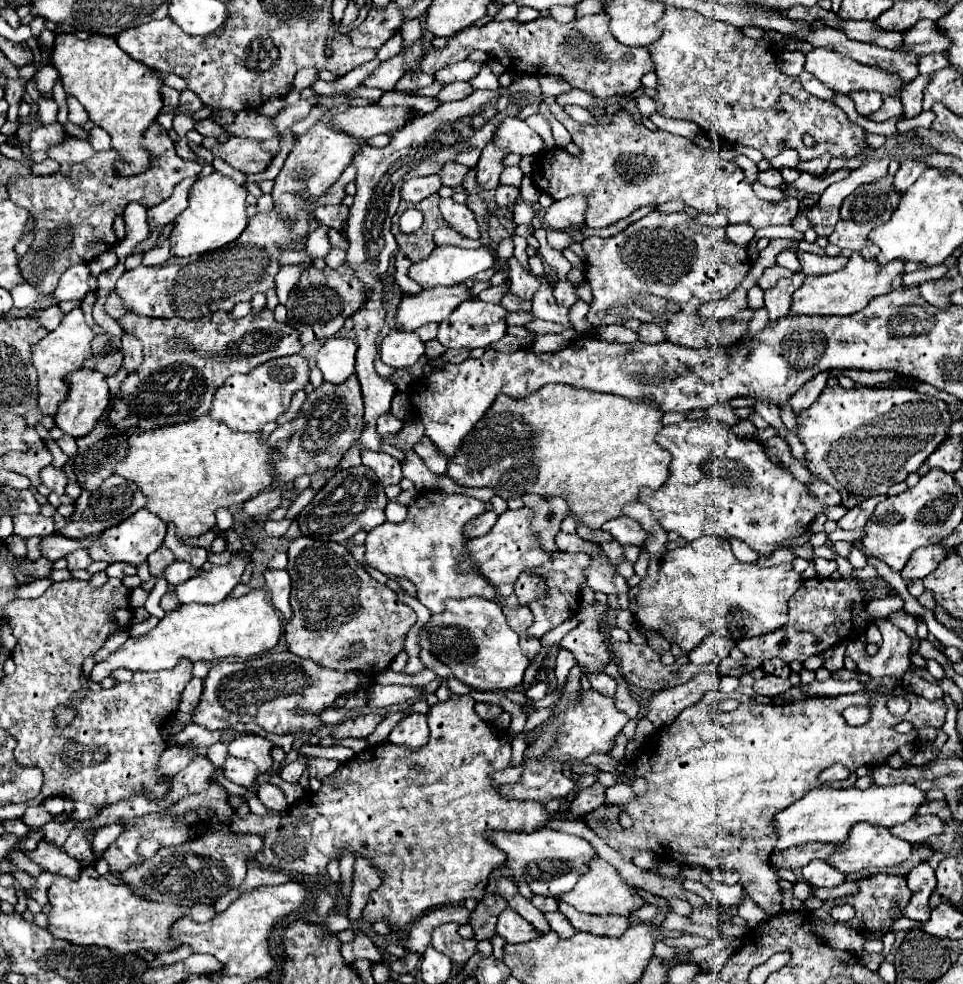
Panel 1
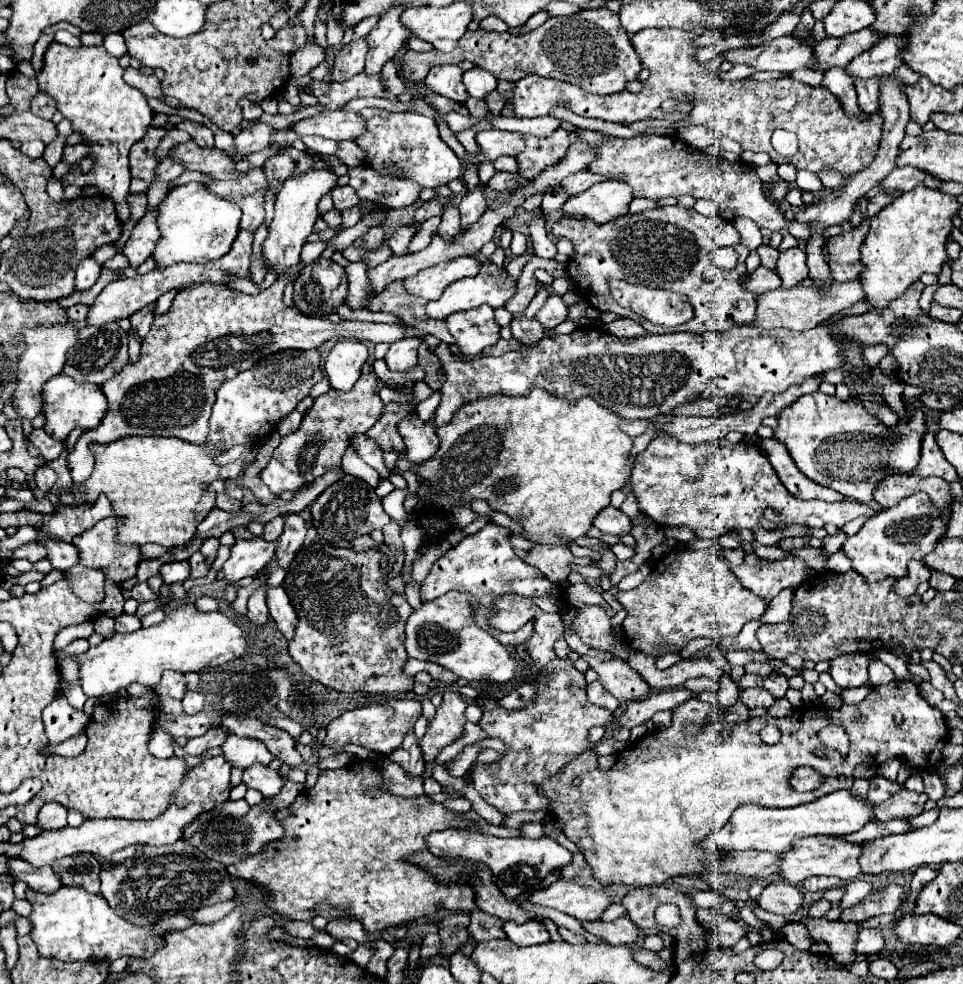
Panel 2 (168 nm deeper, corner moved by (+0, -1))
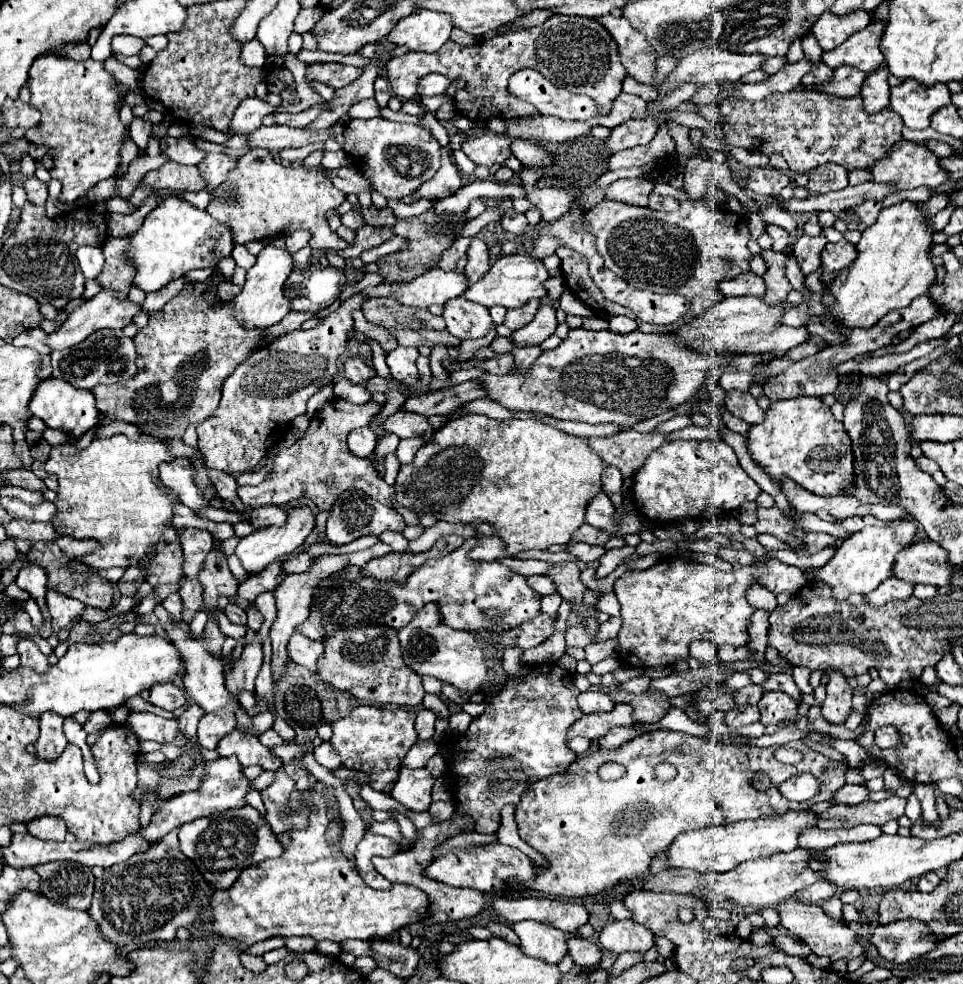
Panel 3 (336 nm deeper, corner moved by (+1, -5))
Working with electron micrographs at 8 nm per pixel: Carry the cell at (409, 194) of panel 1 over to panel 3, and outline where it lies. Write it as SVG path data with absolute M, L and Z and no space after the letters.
M347 166L331 170L331 184L335 184L343 194L359 194L359 190L369 186L369 180L359 172L359 168Z

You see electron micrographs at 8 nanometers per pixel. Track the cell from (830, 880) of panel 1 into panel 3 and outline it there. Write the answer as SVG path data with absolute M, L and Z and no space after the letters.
M817 880L815 884L811 884L811 886L807 886L807 888L803 888L803 890L799 890L797 894L795 894L795 898L797 900L801 900L803 904L823 904L825 900L829 900L831 896L835 896L835 886L833 884L829 884L829 882L825 882L825 880Z

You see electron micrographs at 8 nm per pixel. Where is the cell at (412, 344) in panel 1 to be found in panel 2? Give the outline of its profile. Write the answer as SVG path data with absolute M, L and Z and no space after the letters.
M404 338L398 340L394 344L390 344L390 350L386 352L386 364L390 370L410 370L416 366L416 354L418 354L418 346L420 346L420 338Z

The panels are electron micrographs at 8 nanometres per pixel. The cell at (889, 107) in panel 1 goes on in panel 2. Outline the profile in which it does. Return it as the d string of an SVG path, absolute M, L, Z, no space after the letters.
M832 68L824 72L824 86L840 100L840 106L848 116L856 116L858 120L866 120L868 114L862 112L856 104L856 92L852 88L852 78L842 74L842 68Z

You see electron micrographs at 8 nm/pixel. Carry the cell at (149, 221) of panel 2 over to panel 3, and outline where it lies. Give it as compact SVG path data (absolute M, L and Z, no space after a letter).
M109 236L105 240L103 254L105 254L105 266L103 272L95 278L95 282L101 288L119 292L119 296L127 296L131 290L131 280L135 276L135 268L127 262L125 250L129 246L129 238L113 238Z

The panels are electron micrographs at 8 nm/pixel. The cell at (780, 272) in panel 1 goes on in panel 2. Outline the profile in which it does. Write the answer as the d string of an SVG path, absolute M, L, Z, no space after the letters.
M758 266L758 268L750 274L746 288L748 288L750 292L754 292L754 294L768 292L768 290L772 290L772 288L780 288L780 278L778 278L778 274L776 274L774 270L768 270L768 268L764 268L764 266Z

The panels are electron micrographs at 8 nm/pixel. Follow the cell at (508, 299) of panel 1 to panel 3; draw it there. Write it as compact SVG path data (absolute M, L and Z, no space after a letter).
M527 346L527 348L515 348L513 356L515 356L515 366L519 372L523 372L523 376L531 370L531 366L535 364L535 360L539 358L541 348L539 346Z

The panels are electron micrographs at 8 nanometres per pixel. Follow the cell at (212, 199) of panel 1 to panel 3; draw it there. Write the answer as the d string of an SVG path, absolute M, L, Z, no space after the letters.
M177 196L163 198L163 202L145 216L141 228L133 232L129 240L131 248L127 248L127 260L135 262L135 282L131 284L145 294L157 292L193 268L217 266L219 258L229 256L233 250L233 238L225 224L219 224L205 210L193 208Z

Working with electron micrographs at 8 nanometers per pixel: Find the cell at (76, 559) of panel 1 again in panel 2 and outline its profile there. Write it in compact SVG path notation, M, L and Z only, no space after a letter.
M40 538L38 542L48 546L48 560L52 562L54 568L68 570L80 562L80 552L74 544L66 544L66 542L50 540L50 538Z

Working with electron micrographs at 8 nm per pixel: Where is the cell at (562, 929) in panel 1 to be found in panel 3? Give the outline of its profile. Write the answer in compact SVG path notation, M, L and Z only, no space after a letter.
M587 938L569 940L569 954L577 966L583 966L583 968L601 966L601 948L599 948L599 944L595 944Z

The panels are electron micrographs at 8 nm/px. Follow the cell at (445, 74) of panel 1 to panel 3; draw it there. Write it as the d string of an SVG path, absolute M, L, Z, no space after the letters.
M427 74L423 80L419 80L417 92L421 96L435 96L435 94L443 94L449 84L451 82L441 74Z

